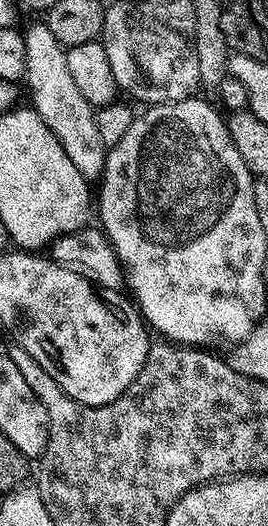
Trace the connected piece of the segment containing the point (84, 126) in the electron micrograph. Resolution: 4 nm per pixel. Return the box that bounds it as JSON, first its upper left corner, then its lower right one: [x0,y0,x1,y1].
[24,24,107,183]

